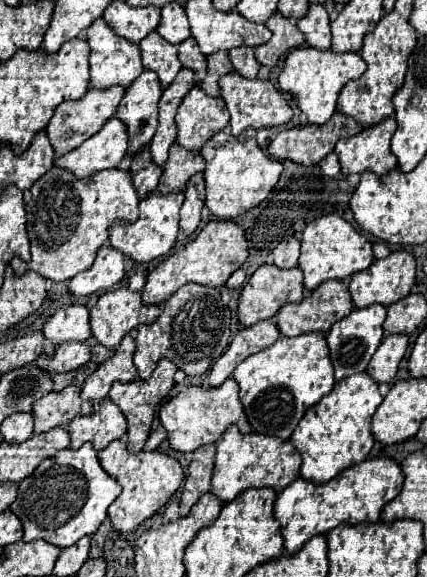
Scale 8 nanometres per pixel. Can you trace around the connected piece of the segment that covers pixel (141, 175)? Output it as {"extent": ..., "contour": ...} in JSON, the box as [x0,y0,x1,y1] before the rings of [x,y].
{"extent":[130,147,162,197],"contour":[[[146,147],[144,151],[138,151],[138,155],[134,155],[130,169],[134,173],[134,187],[140,197],[146,197],[150,191],[156,189],[162,169],[152,161],[152,155]]]}

